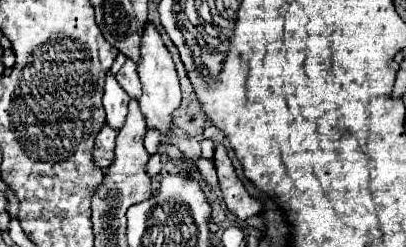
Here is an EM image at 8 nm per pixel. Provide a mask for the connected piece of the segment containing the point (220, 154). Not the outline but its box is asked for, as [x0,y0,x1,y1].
[213,143,263,219]

